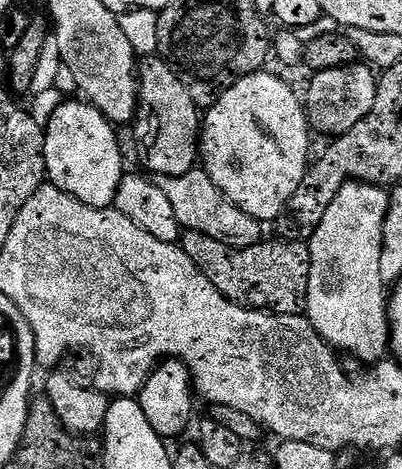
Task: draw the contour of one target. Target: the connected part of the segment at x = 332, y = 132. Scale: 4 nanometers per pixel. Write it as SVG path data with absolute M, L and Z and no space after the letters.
M358 62L335 70L316 72L305 93L306 116L310 129L336 138L358 125L374 108L378 77L376 71L366 63Z

